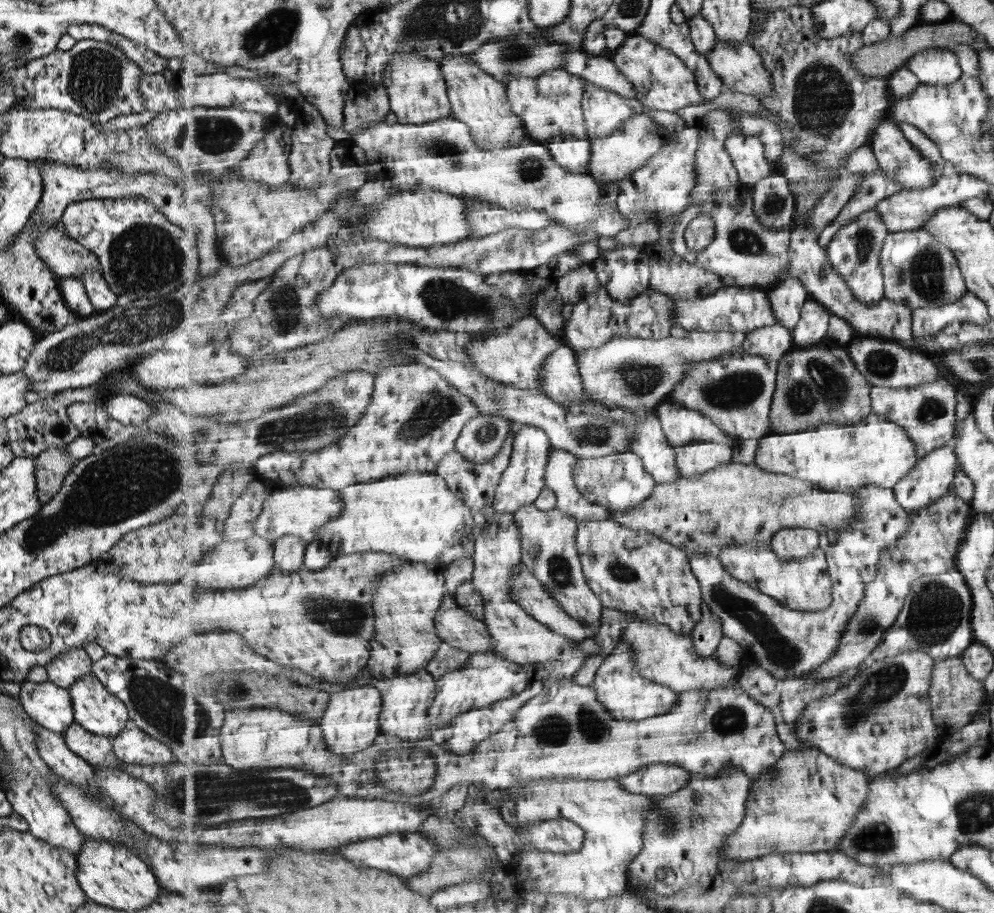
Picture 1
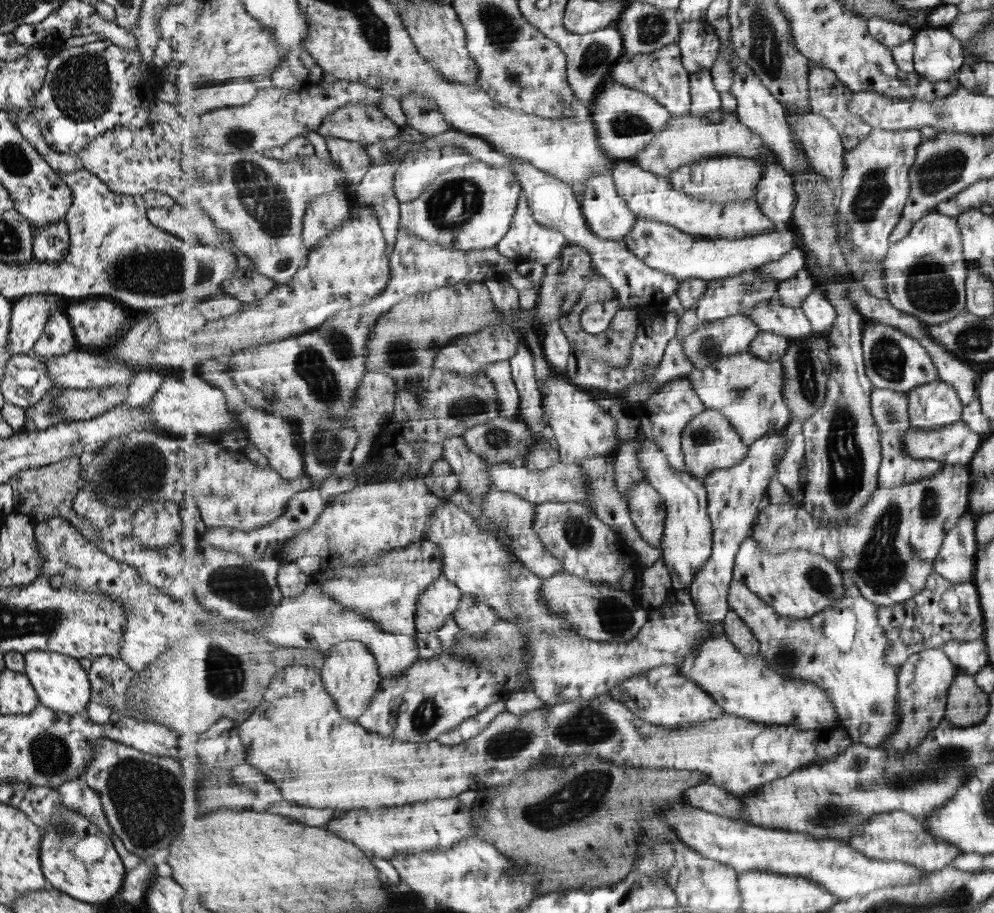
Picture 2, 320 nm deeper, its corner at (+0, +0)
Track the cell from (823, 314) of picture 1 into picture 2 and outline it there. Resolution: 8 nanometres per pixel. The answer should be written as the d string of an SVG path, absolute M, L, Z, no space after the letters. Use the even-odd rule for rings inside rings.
M819 286L805 299L803 303L804 313L812 322L817 335L826 335L832 329L837 318L837 309L826 295L826 291Z

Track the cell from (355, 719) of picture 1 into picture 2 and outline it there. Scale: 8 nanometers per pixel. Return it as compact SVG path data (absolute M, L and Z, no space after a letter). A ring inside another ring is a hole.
M352 640L332 646L332 652L326 657L321 673L324 686L336 700L342 715L354 722L368 710L372 698L380 691L383 679L377 657L364 642Z

